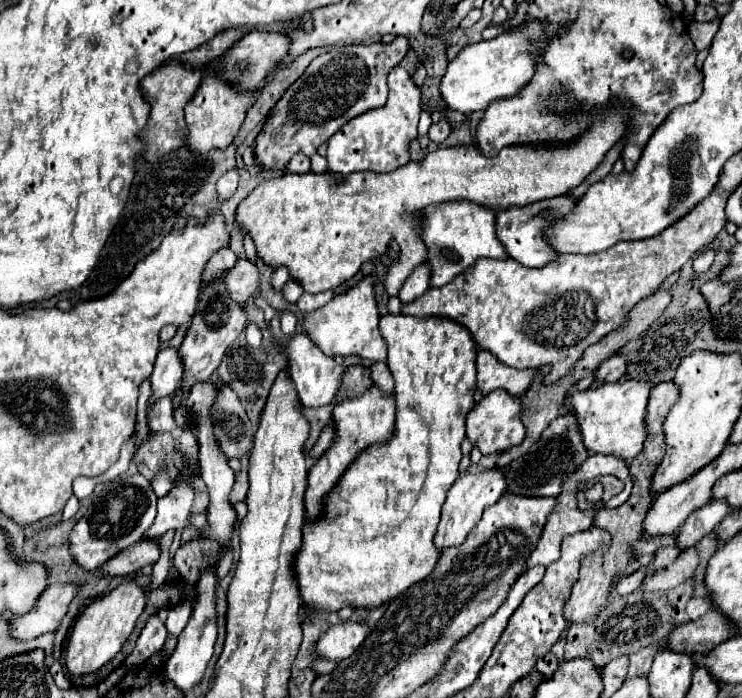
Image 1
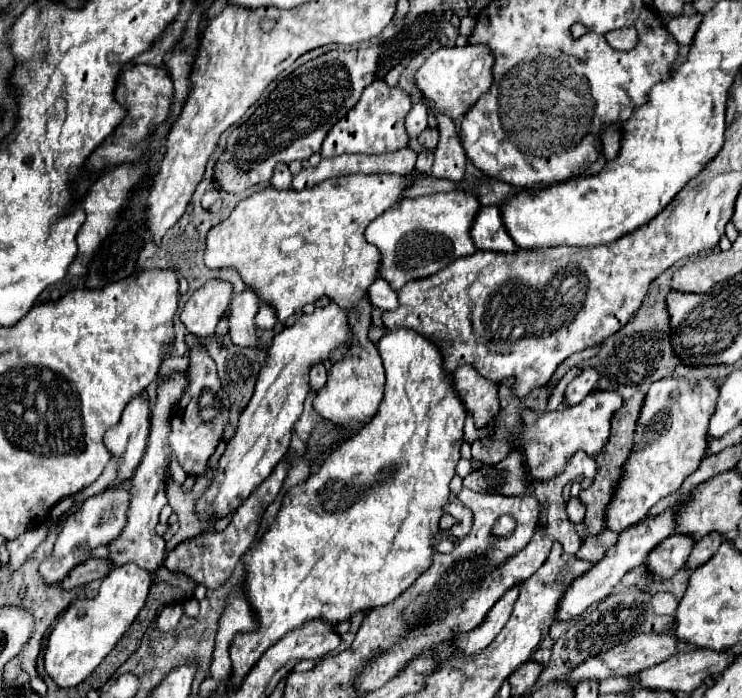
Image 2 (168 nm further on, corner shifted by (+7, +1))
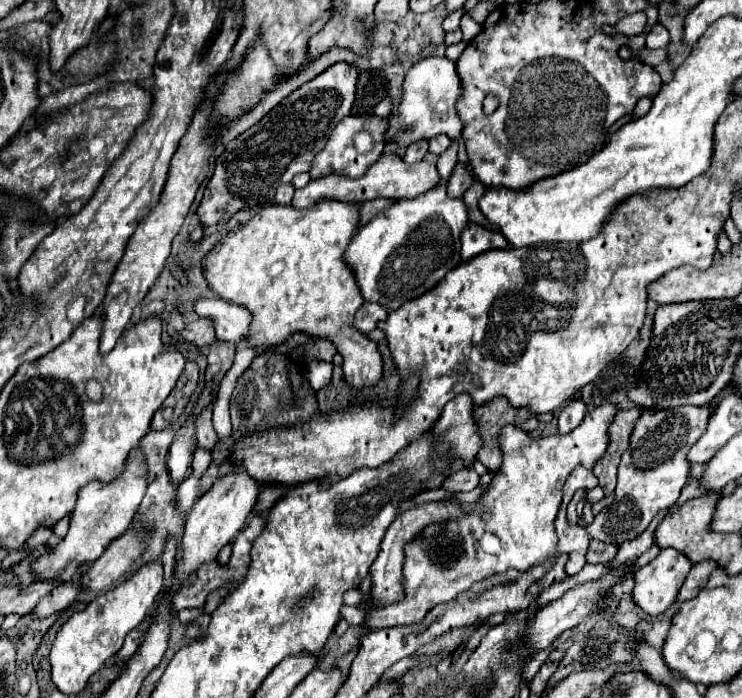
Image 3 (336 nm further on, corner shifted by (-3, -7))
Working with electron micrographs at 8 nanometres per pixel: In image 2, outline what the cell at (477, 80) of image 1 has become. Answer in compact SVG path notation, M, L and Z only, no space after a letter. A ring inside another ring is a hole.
M466 45L466 47L440 47L416 73L416 85L424 99L452 119L470 111L470 107L484 95L494 79L492 73L494 55L488 45Z

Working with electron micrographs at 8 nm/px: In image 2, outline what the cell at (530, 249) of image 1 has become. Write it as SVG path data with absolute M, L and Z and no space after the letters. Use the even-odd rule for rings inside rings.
M482 207L478 211L478 219L474 219L474 243L482 251L498 251L498 253L514 253L518 247L514 239L508 235L500 207Z

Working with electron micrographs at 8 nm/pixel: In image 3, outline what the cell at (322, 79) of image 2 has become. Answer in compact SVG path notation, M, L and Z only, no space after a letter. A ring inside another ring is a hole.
M338 63L316 79L304 83L260 123L232 139L216 159L216 169L206 185L202 203L196 211L204 229L222 221L224 213L234 215L246 207L270 205L280 185L290 183L296 173L310 171L312 159L322 151L328 135L344 117L350 115L356 99L356 67Z

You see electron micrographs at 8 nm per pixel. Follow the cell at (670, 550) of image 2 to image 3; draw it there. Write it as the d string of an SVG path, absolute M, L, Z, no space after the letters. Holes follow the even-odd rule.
M660 551L656 559L634 573L634 603L648 615L664 613L676 599L692 565L678 551Z

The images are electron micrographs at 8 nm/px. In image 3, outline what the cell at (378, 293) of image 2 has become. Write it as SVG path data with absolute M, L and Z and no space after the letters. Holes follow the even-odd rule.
M364 303L360 307L360 311L356 311L354 315L354 327L368 335L372 329L376 329L378 321L384 321L384 317L388 315L388 311L384 311L384 307L376 307L376 303Z

